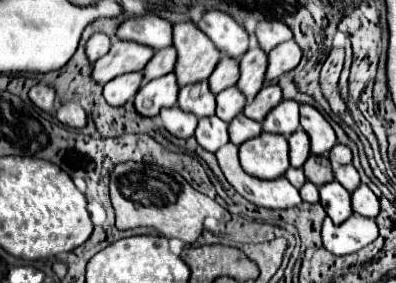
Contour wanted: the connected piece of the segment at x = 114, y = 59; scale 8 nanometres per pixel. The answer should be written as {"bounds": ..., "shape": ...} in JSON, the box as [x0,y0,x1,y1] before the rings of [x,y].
{"bounds":[92,42,154,84],"shape":[[[114,42],[108,54],[98,58],[92,64],[92,78],[98,84],[106,84],[112,78],[126,74],[126,72],[138,72],[146,66],[150,56],[154,54],[152,48],[136,44],[136,42]]]}

